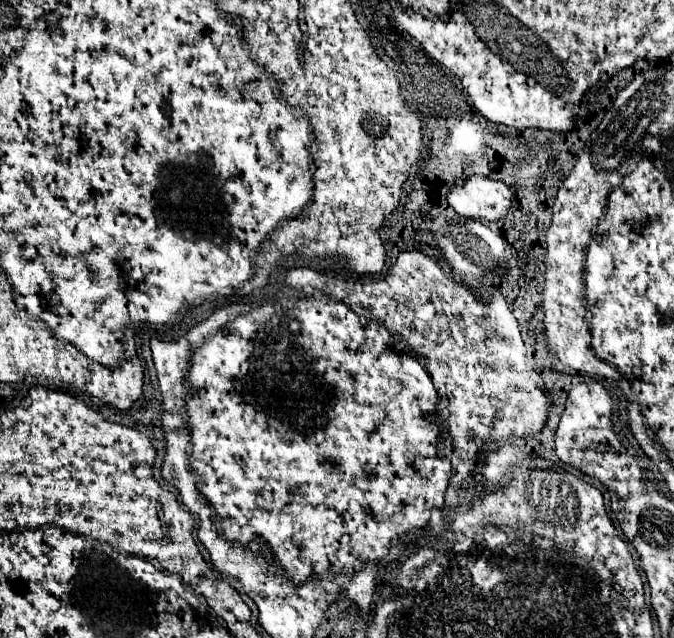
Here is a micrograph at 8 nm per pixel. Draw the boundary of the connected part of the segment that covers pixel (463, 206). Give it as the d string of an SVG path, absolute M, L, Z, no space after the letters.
M470 175L462 185L450 187L446 201L462 217L498 221L512 211L512 191L498 179Z

